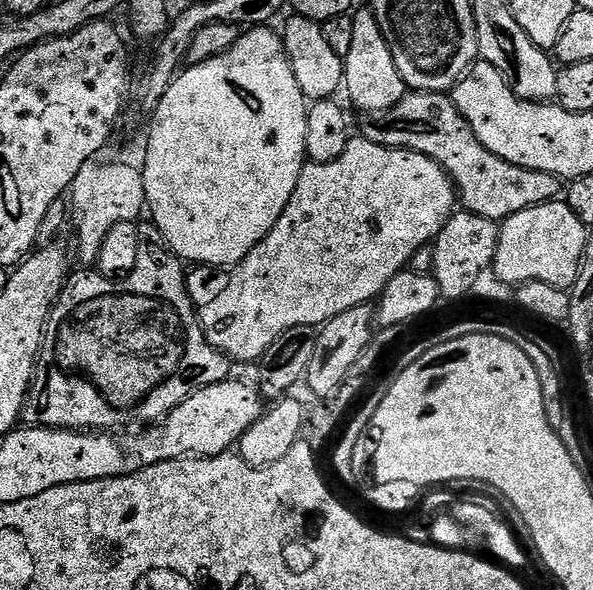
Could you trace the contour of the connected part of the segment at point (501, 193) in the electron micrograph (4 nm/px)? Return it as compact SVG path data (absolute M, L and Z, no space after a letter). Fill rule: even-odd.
M411 92L393 109L393 117L391 125L364 126L360 129L361 136L390 149L411 149L430 157L453 181L461 204L462 201L466 204L465 212L501 223L531 207L530 193L522 186L524 170L489 153L449 96Z

